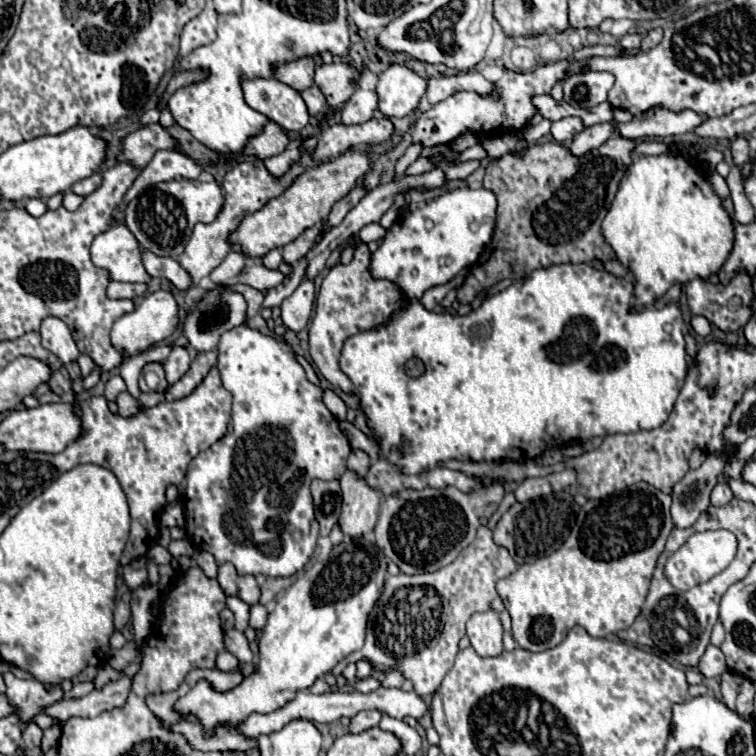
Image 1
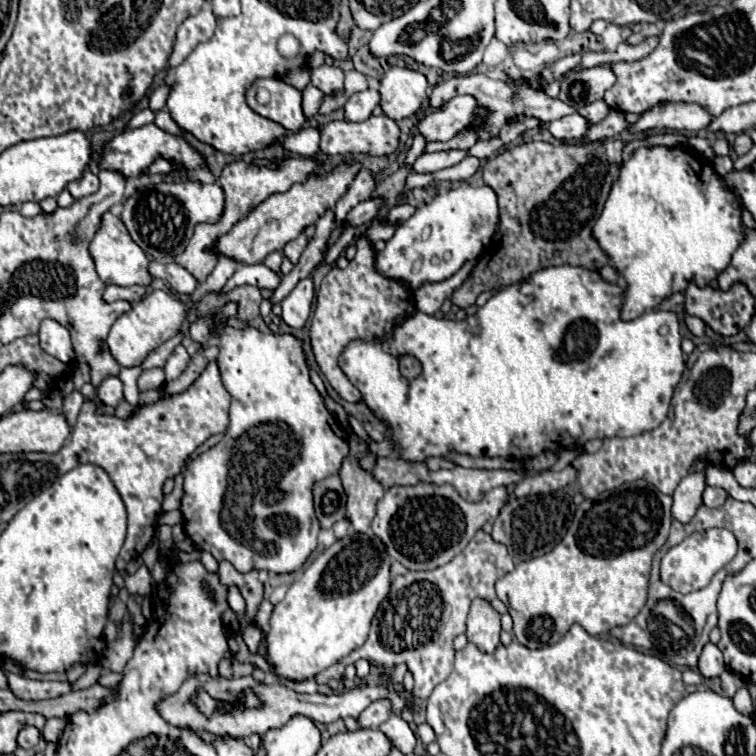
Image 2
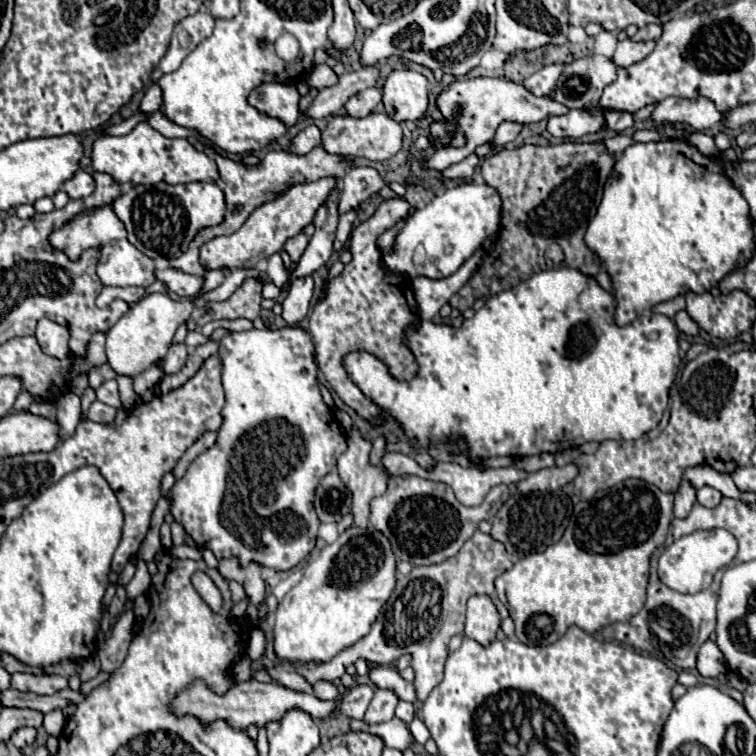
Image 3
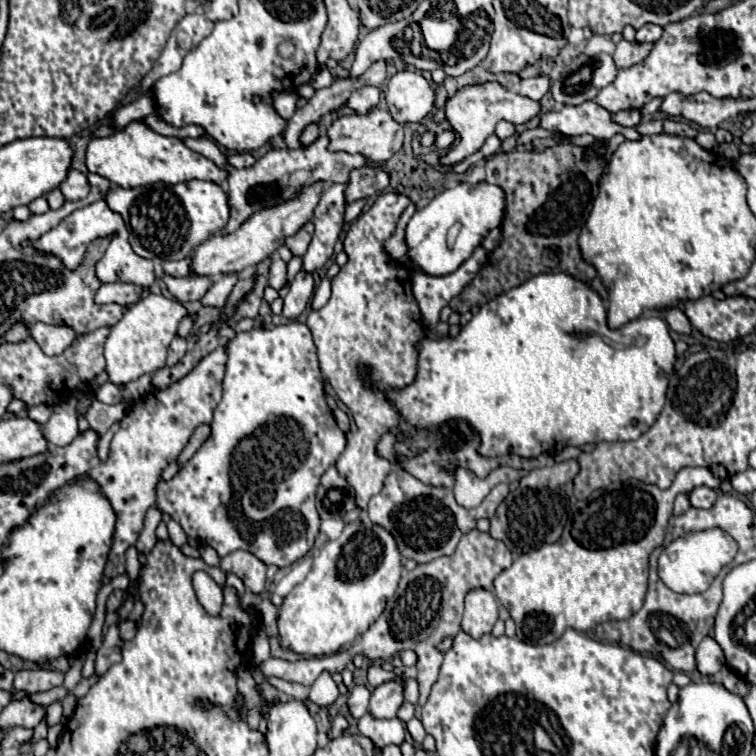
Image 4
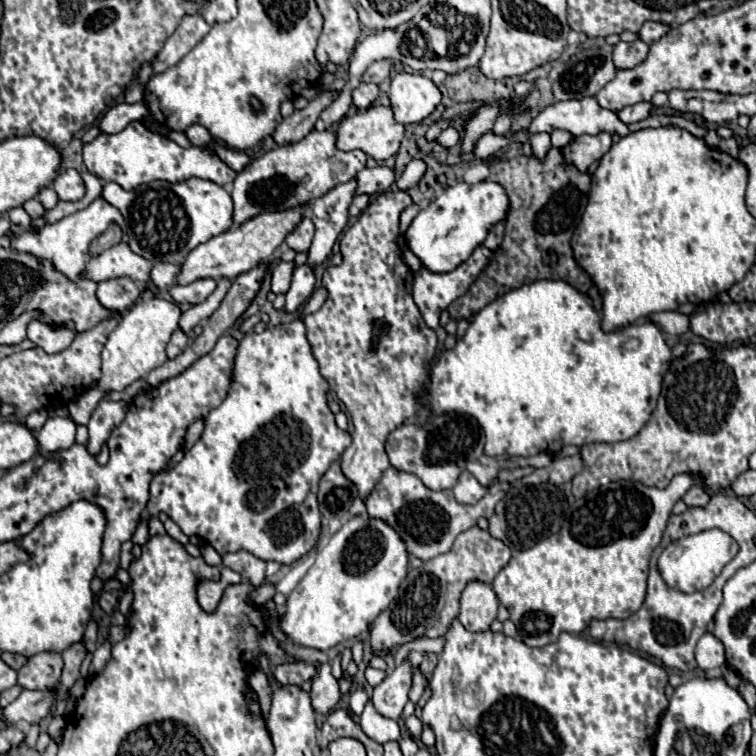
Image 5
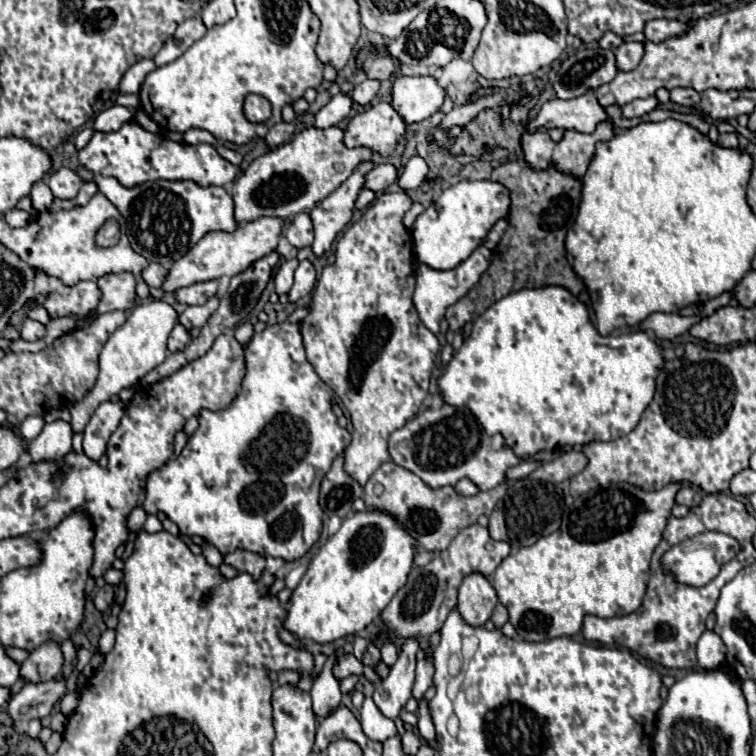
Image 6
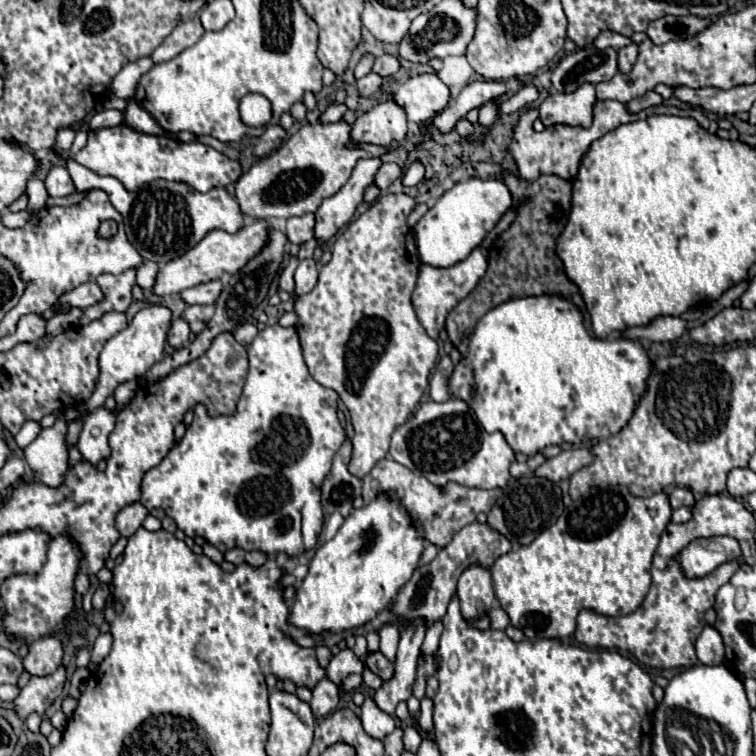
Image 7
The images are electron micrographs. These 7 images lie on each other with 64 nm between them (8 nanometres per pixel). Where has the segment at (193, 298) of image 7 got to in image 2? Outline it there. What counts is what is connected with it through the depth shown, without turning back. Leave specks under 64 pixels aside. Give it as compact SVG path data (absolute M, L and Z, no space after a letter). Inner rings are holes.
M152 260L150 266L148 266L148 272L150 272L154 278L166 280L166 282L170 284L170 288L174 288L174 290L180 292L180 294L192 294L194 288L196 288L196 284L198 284L196 278L194 278L188 270L180 268L180 264L176 264L176 262L162 264L162 262Z

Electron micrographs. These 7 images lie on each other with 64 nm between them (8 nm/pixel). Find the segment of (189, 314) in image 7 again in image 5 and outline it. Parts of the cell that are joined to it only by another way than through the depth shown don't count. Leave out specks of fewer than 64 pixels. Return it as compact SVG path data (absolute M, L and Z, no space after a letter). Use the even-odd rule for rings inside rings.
M220 278L220 280L216 280L216 282L218 282L216 290L214 290L204 302L192 306L188 312L182 314L182 318L180 318L180 330L182 330L184 334L190 334L192 328L194 328L198 322L206 320L208 316L212 316L212 312L216 312L216 308L220 306L222 298L224 298L226 292L228 292L228 284L232 284L228 278Z

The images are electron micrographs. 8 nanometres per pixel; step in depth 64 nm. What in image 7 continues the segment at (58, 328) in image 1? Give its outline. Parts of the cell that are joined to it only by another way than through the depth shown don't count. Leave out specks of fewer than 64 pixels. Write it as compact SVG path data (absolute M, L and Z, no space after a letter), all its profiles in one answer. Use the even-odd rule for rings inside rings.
M26 314L18 322L16 338L18 342L36 342L38 338L44 336L44 328L46 322L40 318L40 314Z

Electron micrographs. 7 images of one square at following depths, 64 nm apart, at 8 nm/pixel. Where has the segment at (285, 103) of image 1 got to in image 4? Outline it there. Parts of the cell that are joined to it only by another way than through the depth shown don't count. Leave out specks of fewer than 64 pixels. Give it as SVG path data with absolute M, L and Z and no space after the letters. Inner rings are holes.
M290 90L272 92L272 106L284 120L290 120L292 114L296 112L296 100L298 100L296 92L290 92Z

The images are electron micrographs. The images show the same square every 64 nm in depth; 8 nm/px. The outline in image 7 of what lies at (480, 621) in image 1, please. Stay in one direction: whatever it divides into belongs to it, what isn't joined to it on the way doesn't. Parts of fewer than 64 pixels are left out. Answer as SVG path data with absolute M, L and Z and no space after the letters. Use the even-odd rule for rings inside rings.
M470 566L458 580L458 598L462 616L472 622L488 614L496 598L490 570L482 566Z

